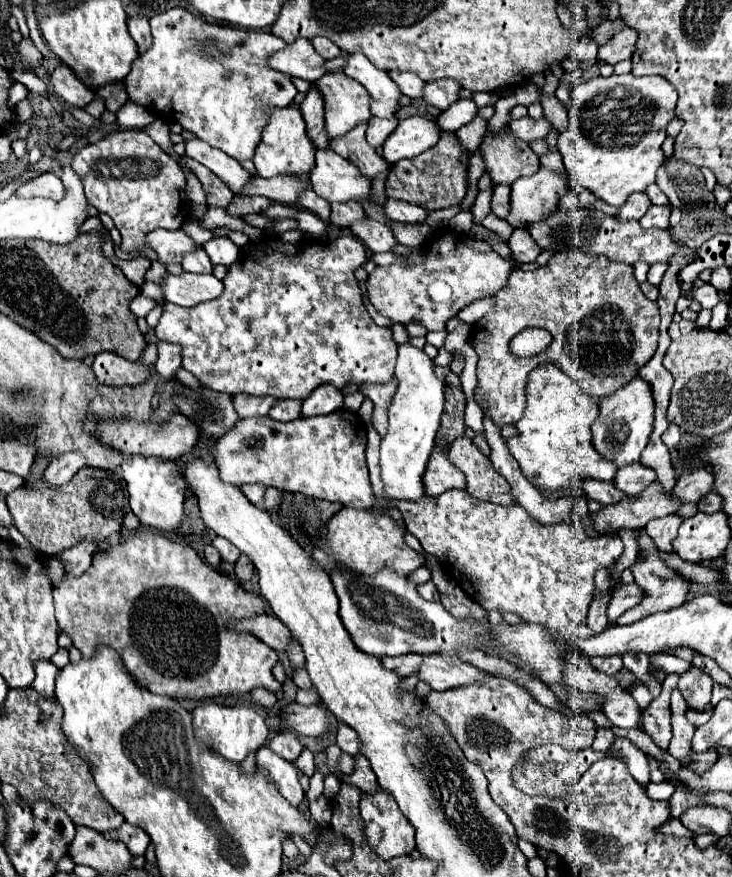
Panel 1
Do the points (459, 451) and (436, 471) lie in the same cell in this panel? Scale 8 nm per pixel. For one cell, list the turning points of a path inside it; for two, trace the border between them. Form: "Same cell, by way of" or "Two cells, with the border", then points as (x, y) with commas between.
Two cells, with the border (448, 446), (448, 456), (450, 462), (452, 464), (455, 464), (465, 474), (466, 489)

